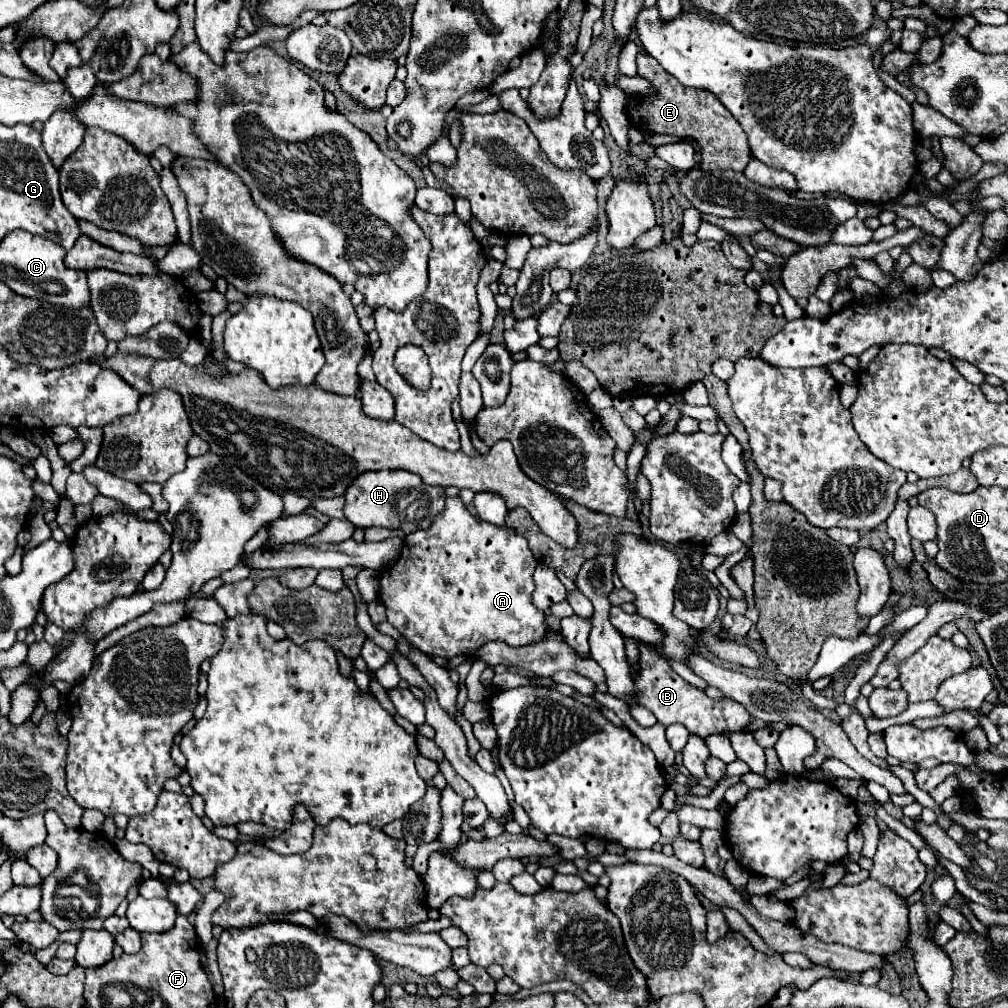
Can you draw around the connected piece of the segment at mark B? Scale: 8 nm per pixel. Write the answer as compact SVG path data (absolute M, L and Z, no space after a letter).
M640 643L640 677L634 679L634 695L636 703L646 707L648 711L654 713L658 723L662 725L672 725L680 723L684 725L690 733L698 737L710 737L716 733L736 733L736 731L746 731L746 727L752 723L750 713L744 709L744 705L738 705L734 699L722 697L722 699L710 699L706 697L704 691L698 687L690 685L684 681L680 675L672 671L668 661L660 657L650 645Z

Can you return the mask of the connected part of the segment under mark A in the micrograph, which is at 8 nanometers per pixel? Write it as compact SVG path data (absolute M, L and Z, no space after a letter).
M448 497L444 511L434 517L428 529L418 529L404 537L400 559L380 575L378 597L388 609L388 623L428 655L452 659L454 655L468 653L468 649L476 649L476 645L494 639L504 641L510 647L532 645L558 633L558 629L552 629L546 623L544 611L532 603L532 593L536 589L532 575L536 565L538 561L522 535L506 525L492 525L476 519L460 497Z

